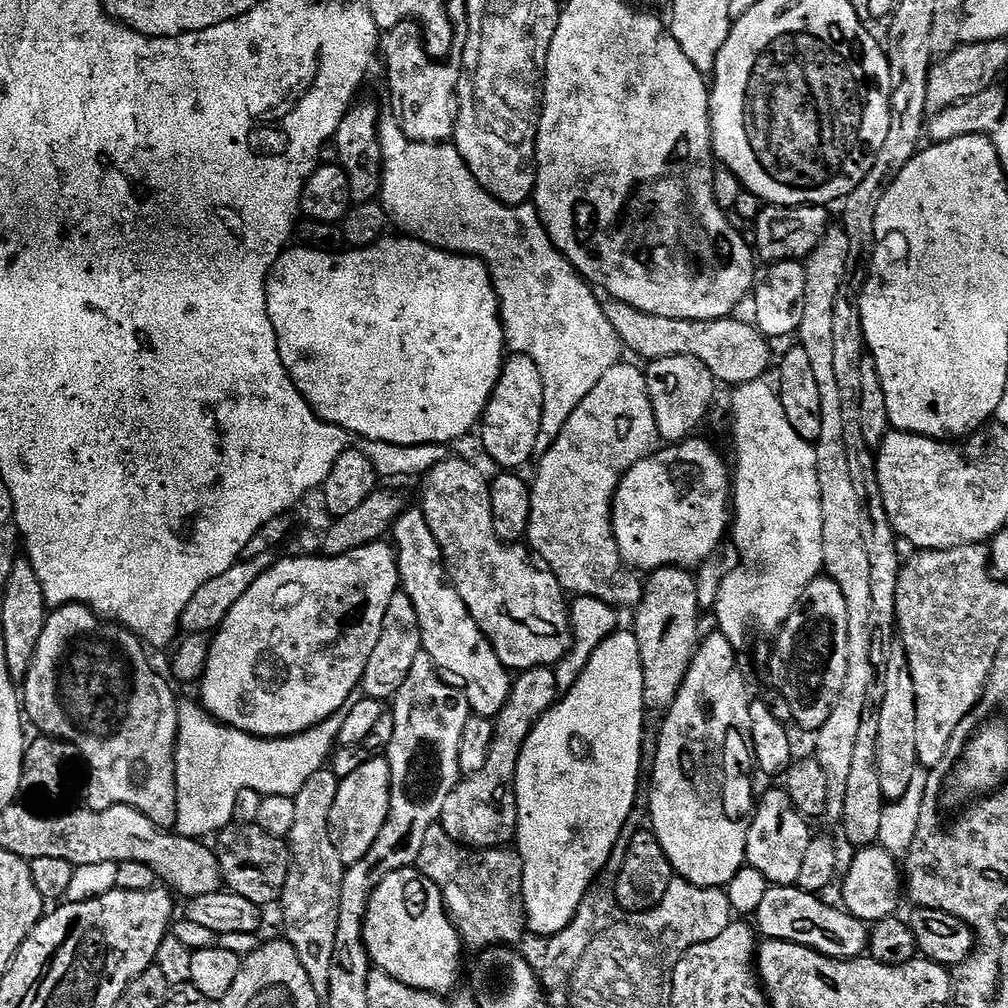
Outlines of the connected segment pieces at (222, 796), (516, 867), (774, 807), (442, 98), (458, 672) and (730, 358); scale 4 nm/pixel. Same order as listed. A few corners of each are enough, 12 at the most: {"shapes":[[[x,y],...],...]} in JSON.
{"shapes":[[[179,705],[176,827],[208,838],[241,790],[295,798],[346,722],[263,740]],[[437,822],[415,867],[467,947],[526,936],[515,847],[470,848]],[[783,787],[759,797],[746,860],[772,886],[795,885],[809,821]],[[421,25],[382,36],[388,92],[408,139],[453,139],[459,63],[437,62]],[[423,508],[392,526],[421,649],[475,715],[513,677],[452,588]],[[609,299],[621,344],[644,362],[693,356],[721,385],[765,379],[755,323],[646,314]]]}

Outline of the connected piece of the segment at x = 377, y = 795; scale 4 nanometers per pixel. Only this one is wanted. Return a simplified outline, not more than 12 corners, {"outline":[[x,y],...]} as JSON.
{"outline":[[390,766],[343,777],[330,842],[344,865],[374,846],[390,812]]}

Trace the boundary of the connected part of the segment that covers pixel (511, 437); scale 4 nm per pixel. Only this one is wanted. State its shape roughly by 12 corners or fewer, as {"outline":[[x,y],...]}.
{"outline":[[509,355],[478,428],[497,469],[537,455],[546,387]]}

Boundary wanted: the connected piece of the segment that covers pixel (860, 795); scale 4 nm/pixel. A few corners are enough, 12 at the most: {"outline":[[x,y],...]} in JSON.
{"outline":[[873,680],[850,775],[842,829],[859,850],[875,845],[886,803],[878,783],[878,714]]}

